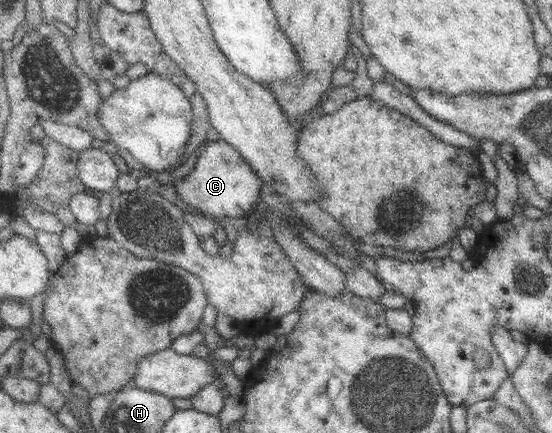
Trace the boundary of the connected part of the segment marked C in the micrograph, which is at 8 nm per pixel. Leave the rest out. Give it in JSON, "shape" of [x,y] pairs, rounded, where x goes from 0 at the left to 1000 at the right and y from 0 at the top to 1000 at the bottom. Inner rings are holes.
{"shape":[[[397,321],[371,333],[351,386],[333,413],[317,418],[317,446],[348,483],[359,483],[375,499],[415,501],[435,513],[471,464],[471,439],[478,423],[429,342],[409,326]]]}

